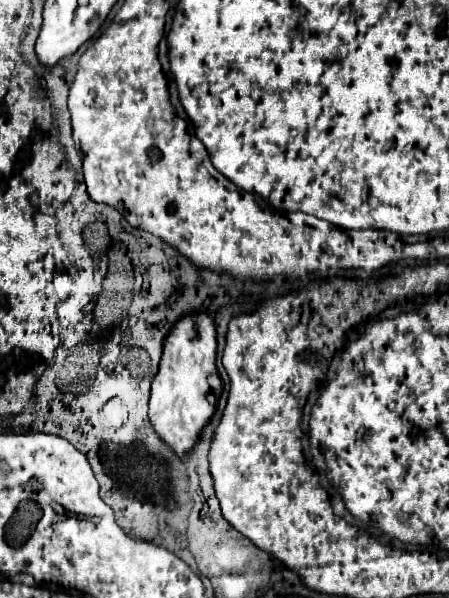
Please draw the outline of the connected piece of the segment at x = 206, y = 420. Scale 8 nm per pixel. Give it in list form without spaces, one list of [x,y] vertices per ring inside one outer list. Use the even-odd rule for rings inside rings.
[[[206,314],[186,316],[172,328],[164,340],[164,354],[158,374],[152,382],[148,418],[158,434],[180,460],[186,460],[196,444],[200,432],[210,424],[214,406],[208,402],[210,384],[208,376],[216,374],[216,330]]]

